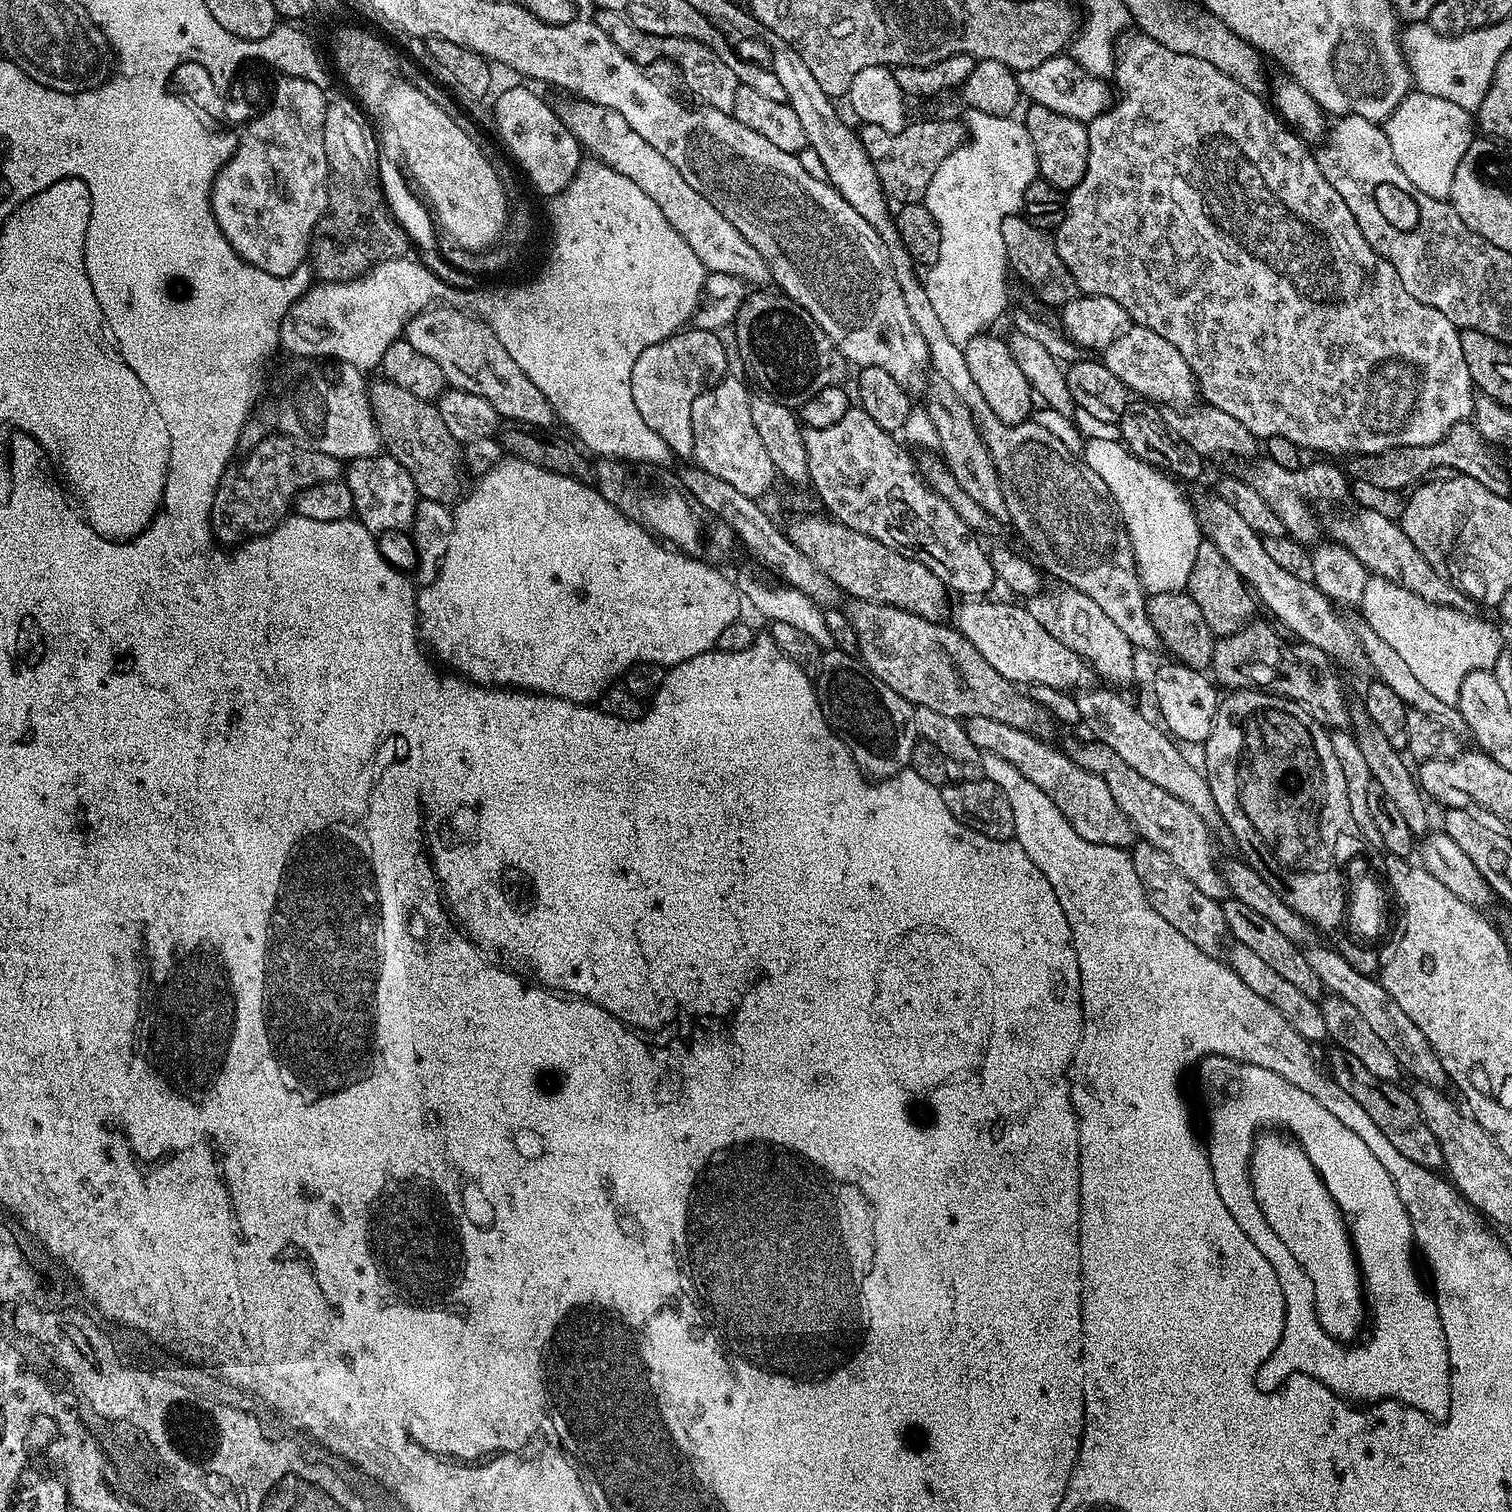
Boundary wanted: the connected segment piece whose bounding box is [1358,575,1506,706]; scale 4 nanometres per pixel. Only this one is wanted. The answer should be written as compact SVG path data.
M1369 575L1368 581L1366 582L1366 590L1362 594L1362 602L1358 605L1359 611L1364 611L1362 616L1363 623L1370 626L1370 630L1374 630L1374 634L1378 634L1378 638L1382 638L1382 642L1386 642L1391 649L1395 650L1396 653L1406 662L1407 668L1414 674L1414 678L1418 678L1420 683L1427 692L1434 694L1434 698L1439 698L1442 702L1451 704L1453 706L1459 705L1460 702L1460 691L1464 685L1464 679L1472 672L1483 672L1485 670L1495 669L1498 658L1501 652L1505 651L1506 644L1500 641L1500 632L1496 628L1491 628L1484 620L1479 620L1478 617L1472 616L1468 612L1460 612L1456 608L1447 608L1446 606L1437 606L1426 602L1418 594L1410 594L1410 590L1406 590L1402 586L1398 586L1394 582L1387 580L1382 576Z

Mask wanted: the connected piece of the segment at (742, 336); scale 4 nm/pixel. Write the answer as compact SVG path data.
M752 290L745 295L734 325L736 348L753 378L764 387L761 389L789 406L799 406L822 390L843 385L850 368L826 330L789 296L764 291L768 290Z

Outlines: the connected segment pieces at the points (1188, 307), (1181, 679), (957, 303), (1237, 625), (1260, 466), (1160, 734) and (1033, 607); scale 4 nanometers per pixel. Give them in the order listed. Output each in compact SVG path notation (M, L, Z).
M1132 30L1120 36L1118 48L1114 73L1114 84L1116 80L1115 87L1118 89L1118 95L1108 111L1102 113L1098 118L1087 121L1088 165L1086 166L1086 174L1078 182L1078 186L1074 186L1067 193L1066 218L1062 218L1059 228L1055 229L1054 232L1058 254L1062 258L1062 262L1066 262L1066 270L1070 270L1077 289L1089 296L1114 298L1114 302L1118 302L1118 306L1126 309L1129 317L1139 327L1154 330L1154 334L1162 334L1162 338L1166 338L1166 342L1170 342L1177 348L1178 354L1182 354L1182 358L1186 358L1190 370L1196 376L1199 395L1203 399L1205 396L1208 399L1205 401L1211 407L1226 410L1226 414L1238 418L1238 422L1242 422L1242 426L1246 426L1246 430L1250 430L1250 434L1254 434L1258 438L1269 436L1290 438L1290 442L1294 442L1309 453L1325 452L1328 455L1325 457L1328 458L1336 458L1332 456L1363 458L1378 456L1383 452L1389 452L1391 448L1430 446L1441 440L1454 425L1465 423L1472 415L1474 385L1470 378L1470 370L1466 366L1466 358L1462 358L1461 329L1456 328L1454 322L1450 322L1450 318L1446 318L1446 314L1442 314L1442 310L1434 310L1434 306L1426 306L1426 302L1418 302L1418 298L1414 298L1410 294L1410 290L1406 290L1406 286L1402 286L1402 278L1398 278L1398 270L1394 270L1394 266L1390 266L1390 262L1386 262L1386 258L1379 256L1370 246L1370 242L1366 242L1366 238L1362 238L1362 230L1358 230L1358 222L1354 218L1354 214L1350 214L1350 206L1346 206L1346 202L1342 202L1342 194L1338 194L1338 190L1334 190L1334 186L1330 186L1330 182L1326 182L1326 174L1322 174L1313 149L1301 140L1275 111L1270 110L1266 100L1266 105L1264 105L1259 91L1242 86L1234 78L1230 78L1230 74L1222 74L1222 70L1218 70L1218 66L1214 66L1202 58L1194 58L1190 54L1178 54L1174 50L1166 50L1166 46L1162 46L1162 42L1145 36L1139 30Z
M1179 662L1171 663L1162 665L1152 680L1152 688L1156 691L1156 704L1160 707L1161 717L1159 716L1159 719L1162 721L1163 727L1177 741L1183 742L1185 745L1187 745L1186 743L1196 744L1196 746L1203 745L1216 717L1217 685L1203 671L1187 668L1185 664Z
M971 109L966 116L966 132L967 139L963 144L958 146L958 150L954 150L942 162L942 166L938 166L938 170L934 170L934 178L930 178L930 186L926 190L922 203L930 210L930 214L934 218L934 222L940 231L940 249L938 250L938 262L931 265L927 269L928 273L923 273L922 279L924 289L926 290L926 298L930 298L930 303L934 305L934 310L938 314L938 318L942 321L942 326L946 330L946 334L955 344L964 345L970 342L970 338L987 333L988 328L1000 315L1004 312L1004 307L1008 304L1008 280L1004 275L1009 275L1010 265L1008 262L1008 251L1002 242L1002 222L1008 216L1017 215L1021 211L1024 202L1024 191L1026 186L1030 186L1030 182L1034 182L1038 178L1036 171L1036 155L1034 154L1034 146L1030 142L1030 134L1026 130L1026 126L1019 119L1012 116L994 117L991 114L984 114L981 110Z
M1201 542L1198 546L1198 558L1194 558L1194 570L1190 570L1186 591L1189 596L1194 598L1194 602L1198 602L1198 610L1202 610L1202 614L1206 618L1206 626L1210 626L1213 636L1217 638L1242 630L1253 619L1253 593L1238 574L1238 570L1234 570L1234 566L1230 566L1230 562L1226 562L1226 558L1222 558L1222 550L1218 550L1218 546L1207 542Z
M1256 458L1249 463L1252 465L1242 472L1242 479L1250 486L1254 486L1254 490L1258 490L1262 498L1266 498L1270 510L1274 510L1274 514L1282 518L1285 533L1305 546L1315 545L1321 539L1320 524L1316 521L1315 514L1312 513L1312 503L1315 500L1340 500L1343 496L1347 497L1350 492L1349 477L1344 477L1332 465L1335 463L1324 463L1328 464L1312 462L1302 470L1282 470L1278 462L1267 458Z
M1089 686L1077 691L1074 696L1083 727L1088 727L1095 739L1110 746L1110 750L1114 750L1126 766L1138 770L1142 778L1154 782L1154 786L1162 786L1162 790L1166 790L1166 794L1174 794L1178 802L1186 802L1186 806L1190 806L1190 810L1194 810L1194 814L1198 814L1198 818L1202 818L1202 822L1212 829L1217 841L1231 841L1232 831L1226 826L1214 802L1214 794L1210 794L1207 775L1180 753L1181 745L1155 719L1147 720L1126 697L1119 696L1116 693L1119 691L1108 686L1096 687Z
M1069 587L1060 591L1064 592L1045 591L1031 597L1026 604L1028 612L1034 614L1034 619L1041 624L1042 630L1046 630L1046 634L1054 634L1062 646L1082 657L1091 666L1093 673L1099 679L1100 676L1104 679L1101 681L1112 686L1126 683L1136 672L1136 660L1132 657L1134 649L1126 634L1122 634L1122 630L1118 630L1113 620L1095 602L1086 598L1086 594Z

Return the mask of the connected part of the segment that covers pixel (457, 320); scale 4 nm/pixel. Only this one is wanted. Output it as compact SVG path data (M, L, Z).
M433 306L426 312L419 312L412 321L408 323L406 338L414 350L419 350L421 354L426 354L426 358L434 358L438 362L438 367L442 370L445 381L453 388L461 388L470 394L478 394L478 398L486 398L490 406L501 418L508 422L515 422L520 426L531 426L536 430L548 430L552 423L557 423L557 415L550 402L546 400L542 390L538 390L526 374L522 374L518 362L506 354L506 346L494 338L490 326L477 316L471 315L458 308L447 306Z

